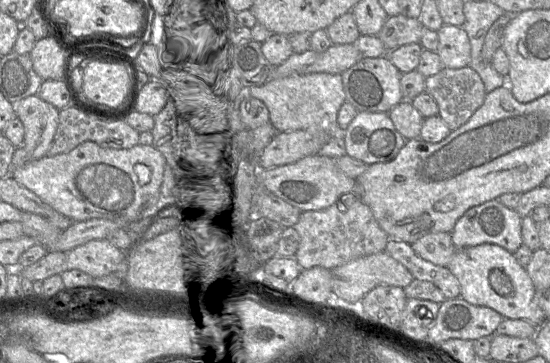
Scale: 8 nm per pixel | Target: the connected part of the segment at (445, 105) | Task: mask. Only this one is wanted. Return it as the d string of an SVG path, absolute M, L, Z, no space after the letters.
M470 66L443 68L439 73L426 77L425 92L435 100L438 116L451 131L465 124L487 95L481 77Z

